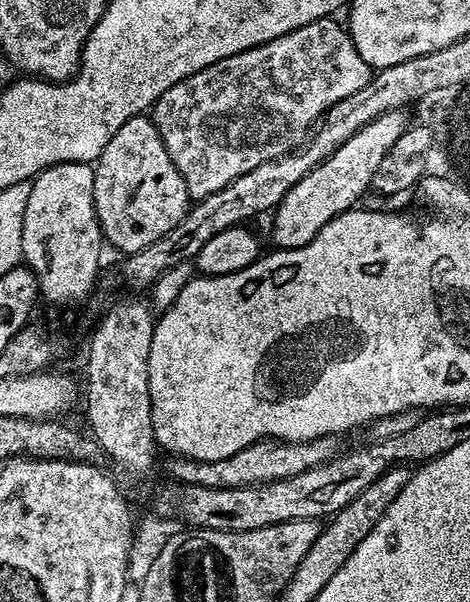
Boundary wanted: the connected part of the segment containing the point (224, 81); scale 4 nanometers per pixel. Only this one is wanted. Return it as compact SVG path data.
M332 16L319 18L302 28L298 28L294 32L286 32L286 36L278 36L274 40L270 40L261 46L250 48L246 52L238 52L234 56L226 56L226 60L218 60L214 64L202 68L202 72L194 72L194 76L174 84L174 88L170 88L166 92L162 92L162 96L158 96L158 100L152 105L150 117L166 144L166 152L170 152L170 160L184 177L189 199L199 200L210 196L214 192L226 188L234 180L246 176L246 172L258 168L258 156L274 155L274 152L280 152L281 158L282 150L285 150L285 152L286 148L292 150L292 144L300 148L305 139L309 137L314 123L317 123L322 115L325 115L332 106L337 106L339 102L346 100L348 96L354 96L356 92L366 88L374 75L374 71L372 67L366 64L366 60L362 60L362 56L358 54L358 48L352 42L352 37L349 36L347 29L341 23L339 26L335 22L336 20Z

